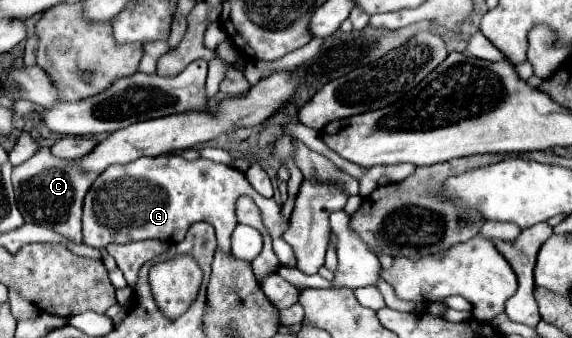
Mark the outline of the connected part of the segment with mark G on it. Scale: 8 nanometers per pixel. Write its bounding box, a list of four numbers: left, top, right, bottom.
[84,155,288,251]

